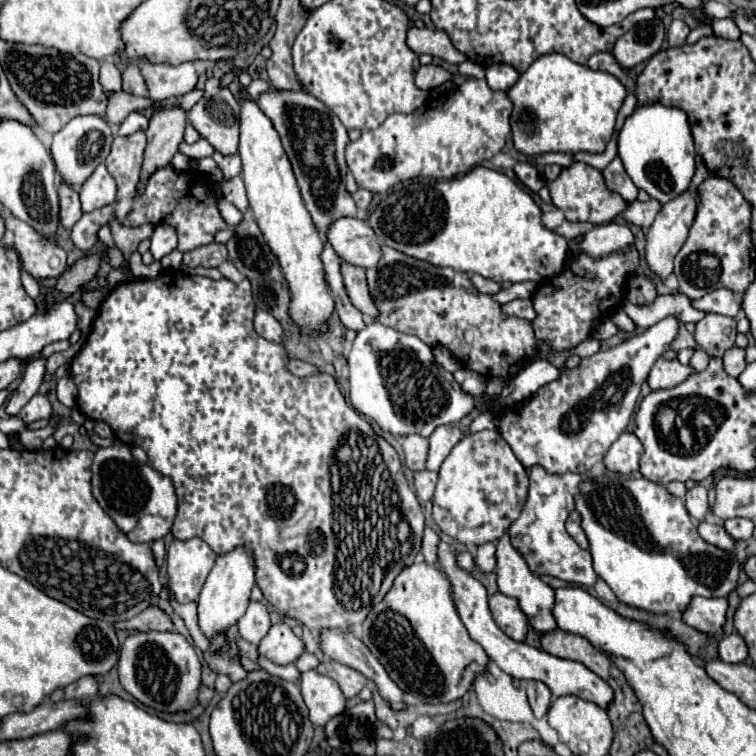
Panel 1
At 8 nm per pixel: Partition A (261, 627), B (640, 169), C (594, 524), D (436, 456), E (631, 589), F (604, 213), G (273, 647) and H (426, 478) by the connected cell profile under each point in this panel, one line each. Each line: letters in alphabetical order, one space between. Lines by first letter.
A
B
C E
D
F
G
H

